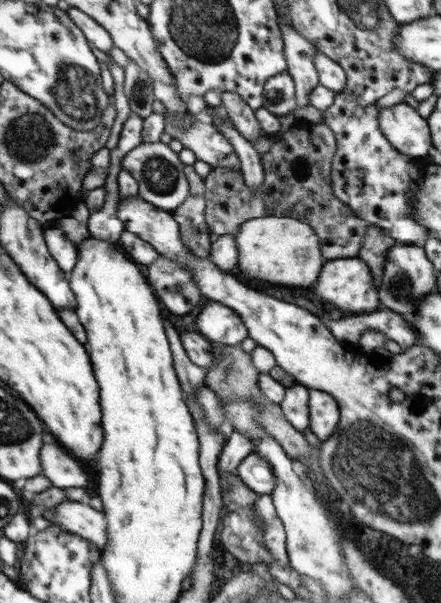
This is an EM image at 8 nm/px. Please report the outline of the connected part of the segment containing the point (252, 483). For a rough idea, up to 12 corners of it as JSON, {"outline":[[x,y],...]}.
{"outline":[[255,453],[236,471],[257,495],[277,486],[273,470]]}

